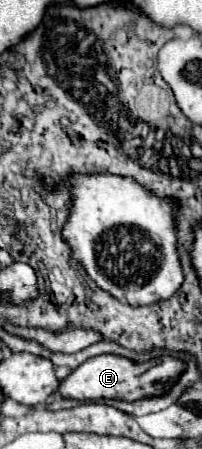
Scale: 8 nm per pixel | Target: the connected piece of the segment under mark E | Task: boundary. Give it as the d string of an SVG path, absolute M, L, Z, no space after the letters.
M97 355L87 359L81 367L77 367L67 379L63 379L59 391L63 397L71 397L77 401L95 401L95 399L119 399L119 401L139 401L147 397L165 395L185 373L185 363L177 357L165 355L153 361L133 361L123 355Z

